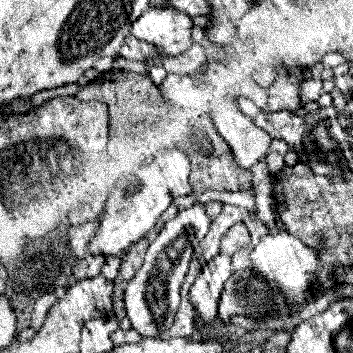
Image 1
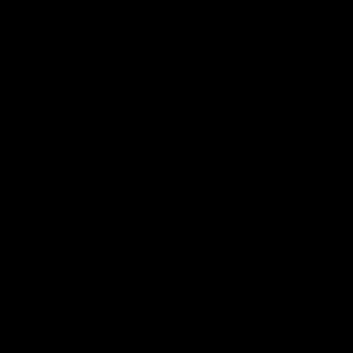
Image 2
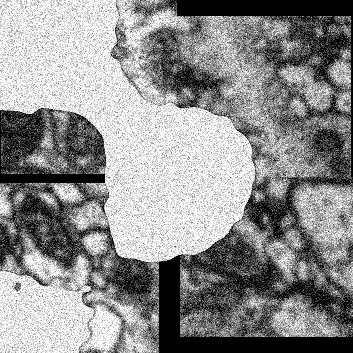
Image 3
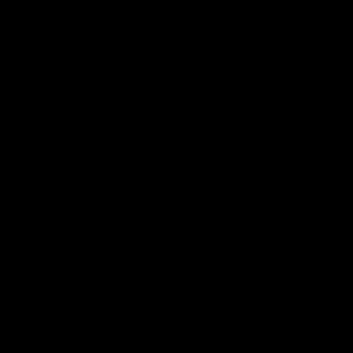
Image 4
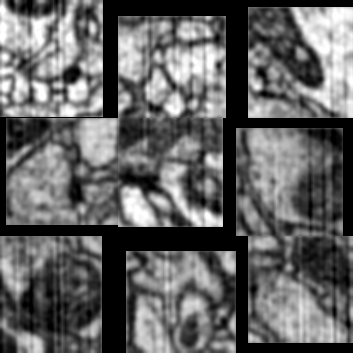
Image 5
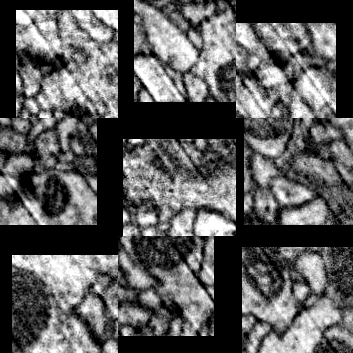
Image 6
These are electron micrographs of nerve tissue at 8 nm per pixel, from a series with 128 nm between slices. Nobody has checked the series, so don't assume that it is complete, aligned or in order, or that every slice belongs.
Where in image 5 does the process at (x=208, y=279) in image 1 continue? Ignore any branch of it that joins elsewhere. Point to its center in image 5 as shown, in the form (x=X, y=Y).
(x=152, y=338)

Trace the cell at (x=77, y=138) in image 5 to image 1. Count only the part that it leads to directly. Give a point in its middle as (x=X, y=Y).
(x=249, y=143)

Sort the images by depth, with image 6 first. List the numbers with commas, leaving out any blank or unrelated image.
6, 3, 5, 1

